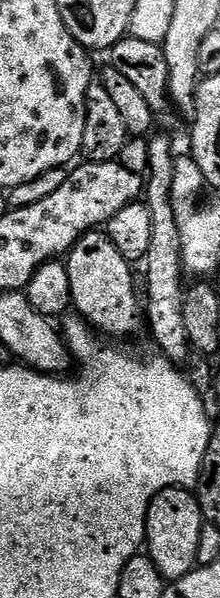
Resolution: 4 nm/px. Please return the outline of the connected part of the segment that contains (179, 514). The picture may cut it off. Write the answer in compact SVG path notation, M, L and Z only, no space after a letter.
M168 487L160 491L151 501L145 526L147 554L166 581L181 579L197 566L199 553L199 533L203 526L197 496L183 487Z

